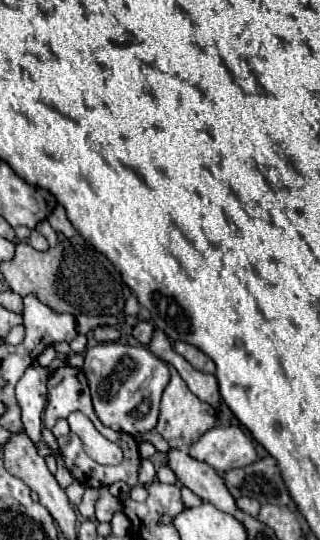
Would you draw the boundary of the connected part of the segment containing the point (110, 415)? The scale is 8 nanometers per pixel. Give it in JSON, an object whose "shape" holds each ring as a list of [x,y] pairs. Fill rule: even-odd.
{"shape":[[[104,342],[86,350],[82,370],[86,372],[90,384],[94,410],[104,426],[110,426],[118,432],[126,432],[130,436],[138,432],[150,432],[156,426],[160,396],[170,380],[170,370],[148,348],[126,346],[120,342]]]}

